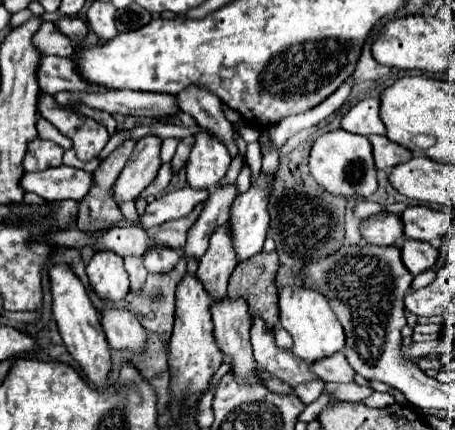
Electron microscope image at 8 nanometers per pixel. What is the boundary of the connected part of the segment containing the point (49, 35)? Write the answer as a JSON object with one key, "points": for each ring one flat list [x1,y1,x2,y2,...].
{"points":[[45,21,41,23,41,27,37,29,37,33,33,35,33,47,41,53,41,55,57,55,57,57,71,57,75,53,71,41,59,33,59,29,51,23]]}

